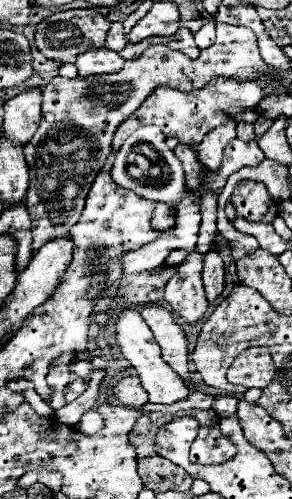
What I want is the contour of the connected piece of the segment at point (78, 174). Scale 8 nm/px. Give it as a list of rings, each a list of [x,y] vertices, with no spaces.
[[[226,23],[216,25],[216,43],[202,49],[198,59],[188,59],[180,51],[164,45],[150,45],[140,57],[126,61],[120,73],[92,77],[52,77],[44,85],[42,123],[32,141],[24,147],[24,157],[30,169],[30,187],[26,207],[32,217],[32,249],[36,251],[46,241],[68,235],[68,229],[78,221],[86,195],[94,177],[112,153],[112,137],[122,121],[160,85],[180,91],[204,89],[214,77],[236,81],[262,81],[274,75],[272,67],[260,57],[256,37],[248,27]]]

